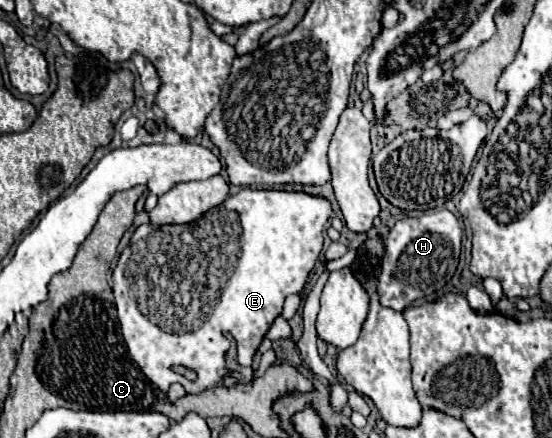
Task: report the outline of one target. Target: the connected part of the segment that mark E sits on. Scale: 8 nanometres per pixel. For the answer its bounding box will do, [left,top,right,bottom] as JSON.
[113,188,331,394]

